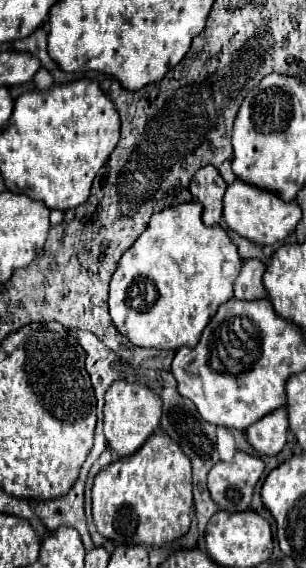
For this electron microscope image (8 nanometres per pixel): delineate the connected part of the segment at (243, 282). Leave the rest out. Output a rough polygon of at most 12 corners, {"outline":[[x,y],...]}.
{"outline":[[243,261],[233,283],[235,299],[267,297],[265,265]]}

